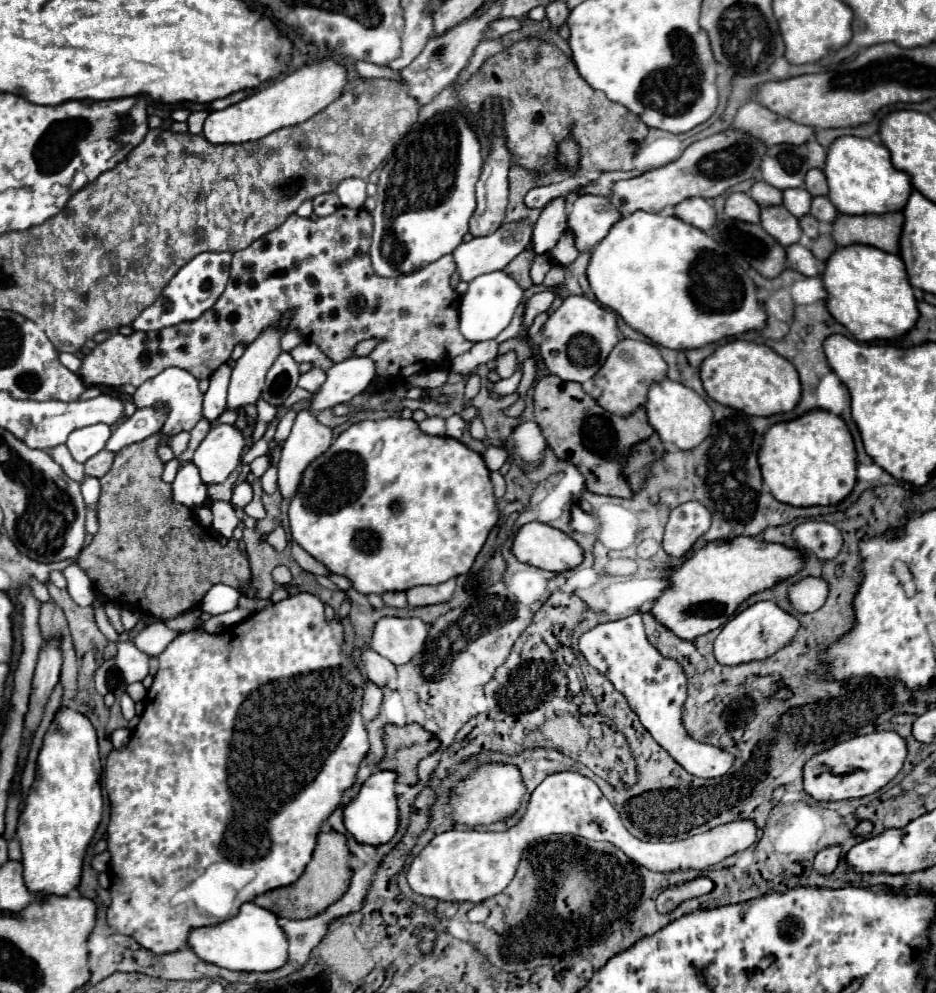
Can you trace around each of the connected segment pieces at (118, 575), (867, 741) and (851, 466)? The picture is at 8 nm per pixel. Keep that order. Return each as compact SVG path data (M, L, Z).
M158 433L150 435L144 441L124 447L122 451L116 453L110 471L104 477L100 477L102 493L96 505L100 529L94 541L88 547L84 547L80 557L76 559L78 567L92 579L100 595L112 599L120 607L144 611L142 615L152 613L162 621L170 621L180 613L200 605L202 597L216 583L226 583L236 589L244 587L246 595L252 597L254 591L248 587L250 581L248 559L240 553L238 541L230 539L226 545L222 545L218 539L210 537L208 529L204 529L200 523L196 525L190 509L174 505L174 501L170 501L172 497L170 483L164 483L160 477L164 463L156 455L156 447L158 447Z
M874 731L846 741L838 741L830 749L815 754L803 768L803 788L816 801L842 801L876 793L890 783L904 765L908 753L906 739L896 731Z
M822 409L810 411L810 413L806 413L806 415L802 415L794 421L772 425L766 431L764 447L758 453L758 463L760 463L760 469L762 469L764 483L770 487L770 493L780 503L788 503L792 507L836 505L842 499L846 499L856 485L858 459L856 459L856 449L854 449L852 435L850 435L846 423L838 415L822 411Z

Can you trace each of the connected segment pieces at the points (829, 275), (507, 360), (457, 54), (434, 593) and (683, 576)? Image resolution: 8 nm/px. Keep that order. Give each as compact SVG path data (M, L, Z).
M870 245L840 247L826 261L822 281L828 291L828 311L858 341L898 341L918 321L914 289L900 255L892 255Z
M506 353L498 357L498 365L496 365L496 373L504 379L510 377L514 373L514 365L516 365L516 355L514 353Z
M494 1L494 3L490 3L480 15L468 17L468 19L460 21L456 27L448 29L446 33L428 39L426 47L422 49L422 53L420 53L406 69L400 71L402 81L408 85L408 93L410 93L414 99L418 99L420 105L430 103L430 99L432 99L438 91L446 89L448 85L452 85L452 83L456 81L456 77L460 75L460 71L468 65L468 61L470 61L474 49L476 49L478 43L484 39L486 31L490 31L490 25L498 19L500 9L502 9L502 5L500 5L498 1Z
M450 579L442 585L420 585L420 587L412 587L406 591L408 597L408 605L412 607L426 607L426 605L438 605L438 603L446 603L452 599L456 589L456 581Z
M736 537L734 541L712 541L710 545L694 551L690 559L682 563L680 569L676 569L668 581L668 589L658 597L656 605L652 607L652 615L666 625L672 633L676 633L680 639L696 639L712 629L722 627L734 611L752 595L774 587L776 583L794 577L800 569L804 567L804 553L794 547L786 547L780 543L768 543L764 539L754 539L754 537Z

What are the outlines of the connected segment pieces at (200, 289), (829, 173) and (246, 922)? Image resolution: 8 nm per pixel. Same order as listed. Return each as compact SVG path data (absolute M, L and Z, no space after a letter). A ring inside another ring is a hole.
M200 253L200 255L196 255L190 263L186 263L172 277L172 281L164 287L162 295L136 317L136 321L132 323L132 329L156 331L156 329L178 325L182 321L198 319L222 295L222 291L228 283L228 275L230 275L230 261L232 261L232 253Z
M838 137L828 149L824 175L828 179L828 199L842 215L882 215L892 211L902 211L908 203L910 193L914 191L912 179L908 173L894 169L890 153L884 145L874 143L872 139L860 137Z
M254 903L242 905L238 917L226 919L222 925L194 929L194 933L190 933L188 945L202 961L230 971L268 973L280 969L288 961L288 939L278 925L278 917Z

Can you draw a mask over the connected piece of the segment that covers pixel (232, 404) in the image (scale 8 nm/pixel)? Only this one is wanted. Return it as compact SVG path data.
M288 315L282 317L278 329L270 327L262 331L262 335L250 343L244 355L236 361L228 385L228 409L242 411L246 405L256 405L262 393L264 377L276 357L282 353L280 335L286 331Z

